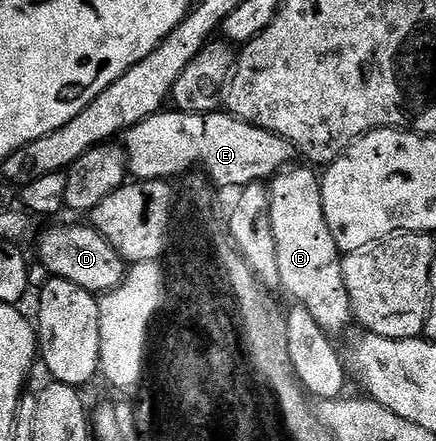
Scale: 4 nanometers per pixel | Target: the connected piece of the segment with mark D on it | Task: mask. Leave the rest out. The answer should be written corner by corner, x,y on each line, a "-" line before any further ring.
90,225
49,228
39,239
37,259
51,277
73,281
73,285
81,285
81,289
92,293
108,292
122,285
129,270
117,249
113,249
113,245
109,245
109,241
105,241
105,237
101,237
101,233
97,233

